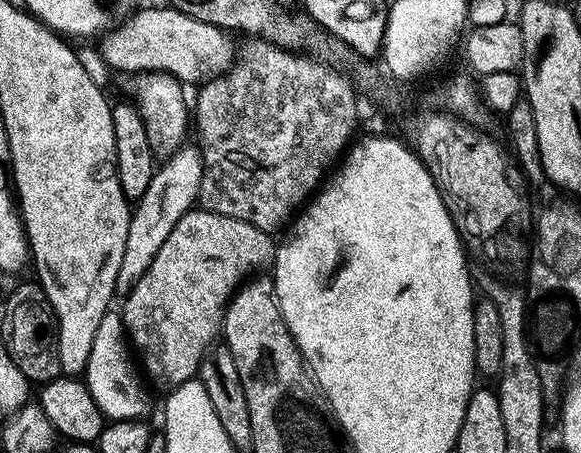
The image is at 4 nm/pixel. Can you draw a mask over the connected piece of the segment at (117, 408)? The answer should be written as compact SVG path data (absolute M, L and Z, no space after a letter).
M117 310L106 311L104 318L100 320L100 326L96 328L96 338L92 341L92 354L88 356L84 382L107 420L142 419L145 416L147 384L132 358L126 324Z

